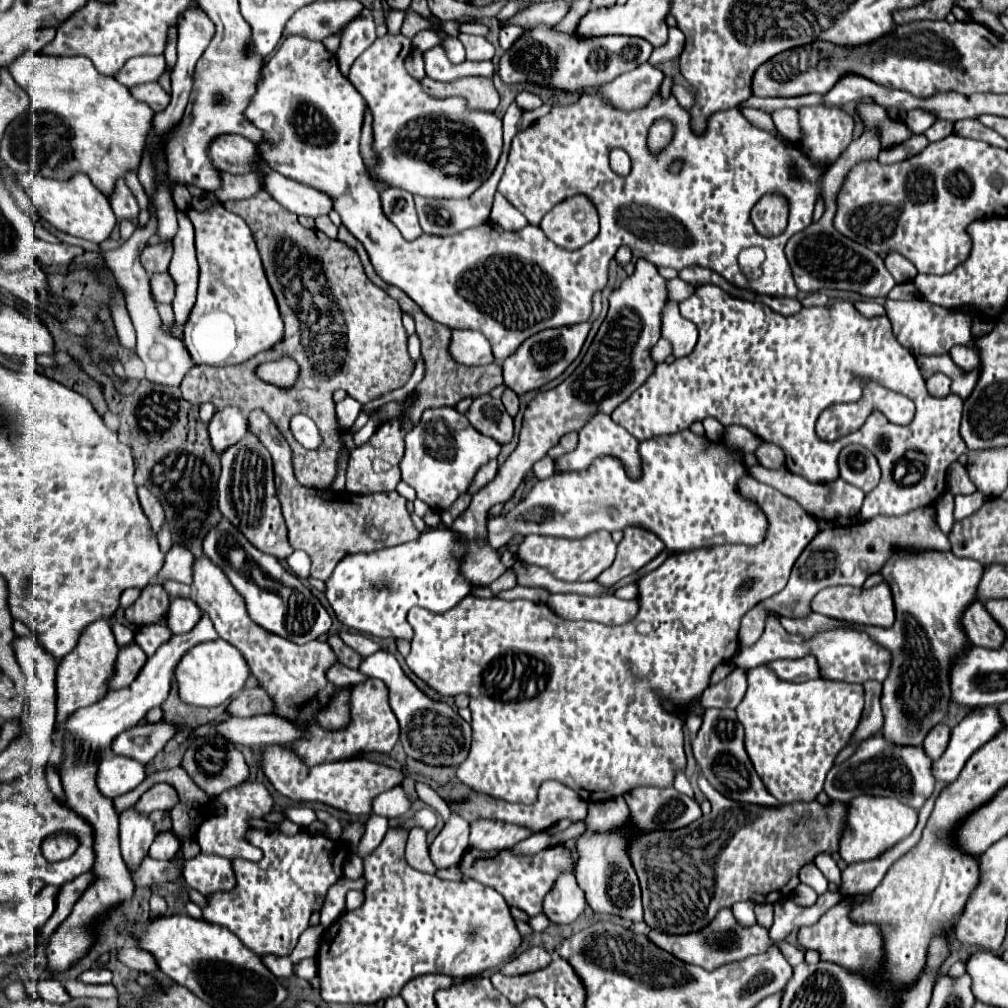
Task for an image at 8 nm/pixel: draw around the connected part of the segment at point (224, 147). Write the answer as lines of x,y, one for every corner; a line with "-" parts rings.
241,135
215,137
215,141
209,145
209,159
217,165
219,171
233,175
249,173
253,163
261,161
257,145

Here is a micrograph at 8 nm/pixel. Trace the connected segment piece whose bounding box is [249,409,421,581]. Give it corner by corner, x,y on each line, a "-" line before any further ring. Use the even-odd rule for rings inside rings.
255,409
249,413
249,433
257,435
273,457
275,491
283,507
283,517
289,529
289,543
293,549
301,549
311,559
311,575
325,581
335,565
351,553
369,553
393,545
401,545
417,539
421,533
415,529
407,511
407,501
397,491
375,495
351,495
349,491
317,491
297,485
291,465
291,449
271,419

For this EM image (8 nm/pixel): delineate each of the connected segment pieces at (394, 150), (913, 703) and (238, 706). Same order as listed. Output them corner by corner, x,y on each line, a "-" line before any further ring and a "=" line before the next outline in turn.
383,35
377,37
369,49
355,59
349,71
349,81
367,99
373,115
373,151
377,163
373,169
373,183
405,189
413,195
435,197
435,199
461,199
469,197
481,183
493,173
501,149
503,149
503,127
495,113
483,113
479,109
469,109
463,97
437,99
423,91
421,83
411,77
405,69
405,57
411,53
411,39
403,35
=
897,549
889,563
885,563
879,571
883,579
889,583
895,605
895,623
889,629
883,627
859,627
861,631
869,633
873,641
887,647
893,653
891,673
883,683
881,693
881,709
885,717
883,725
883,737
901,743
901,745
921,745
929,729
943,721
947,715
949,701
949,663
951,659
961,653
965,647
969,647
969,639
965,637
961,629
961,615
965,607
975,601
977,583
983,575
983,567
973,559
961,559
953,555
951,551
903,551
=
249,687
249,689
243,689
227,705
225,711
231,717
253,717
253,715
271,713
271,709
273,709
273,701
265,693
265,689
261,689
261,687

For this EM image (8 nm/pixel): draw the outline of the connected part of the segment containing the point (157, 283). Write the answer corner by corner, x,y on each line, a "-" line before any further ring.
155,273
151,277
151,293
157,303
171,303
175,297
175,285
169,277
169,273

